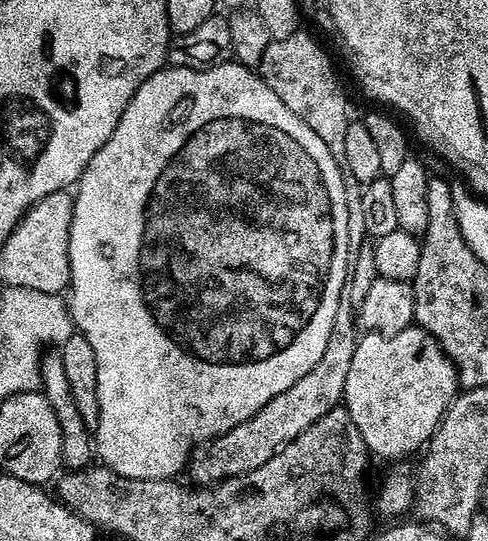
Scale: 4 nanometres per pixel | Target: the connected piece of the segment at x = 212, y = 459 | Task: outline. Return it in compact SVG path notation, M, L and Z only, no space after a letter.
M343 315L334 318L334 330L330 330L330 339L326 341L326 351L318 358L318 366L310 374L302 374L290 390L282 390L262 410L258 410L249 420L226 430L226 434L216 436L192 449L186 465L186 476L196 486L211 486L238 474L253 472L262 462L268 462L279 448L285 448L302 430L314 426L318 418L330 410L341 407L346 386L346 373L350 371L350 362L358 339L355 323L344 321Z

